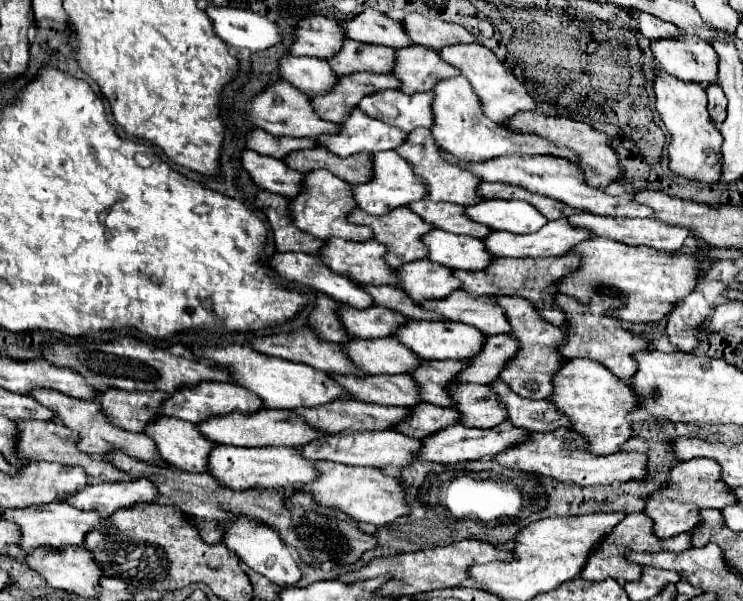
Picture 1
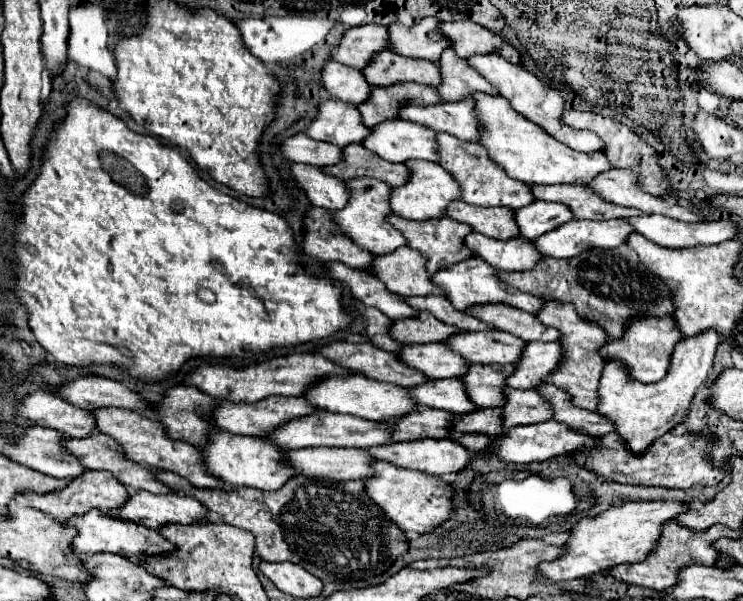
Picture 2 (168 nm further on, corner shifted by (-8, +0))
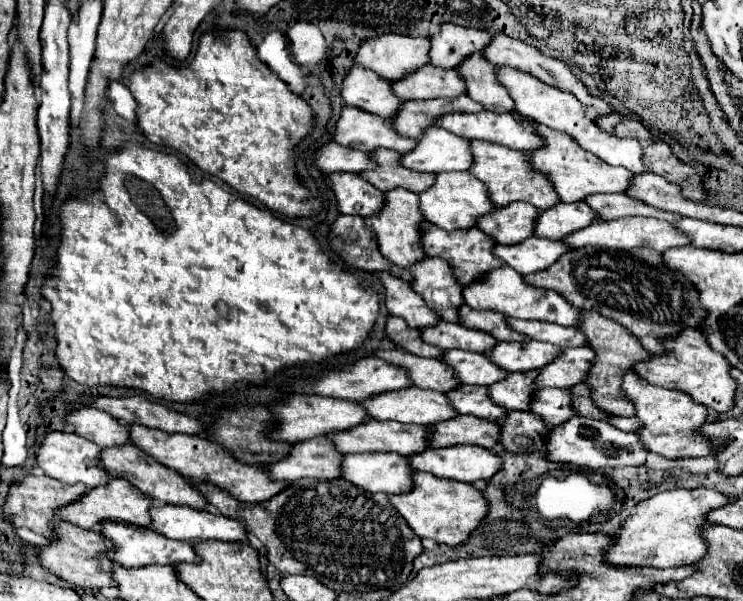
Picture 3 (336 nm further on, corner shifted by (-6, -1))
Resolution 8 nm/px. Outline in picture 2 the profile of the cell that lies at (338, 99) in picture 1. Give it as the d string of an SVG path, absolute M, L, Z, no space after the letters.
M397 83L391 87L373 87L371 97L357 105L357 109L361 111L363 123L373 129L385 119L399 119L399 111L405 105L437 105L441 101L441 95L437 95L433 87L419 83Z

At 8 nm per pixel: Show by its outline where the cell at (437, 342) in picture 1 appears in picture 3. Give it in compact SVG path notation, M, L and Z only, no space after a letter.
M527 340L527 342L497 342L487 356L491 362L507 372L525 372L525 370L539 370L547 360L553 360L559 346Z

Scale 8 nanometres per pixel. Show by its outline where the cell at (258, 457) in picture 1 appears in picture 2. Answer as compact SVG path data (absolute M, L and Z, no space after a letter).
M293 449L287 453L289 463L301 473L311 477L351 481L373 477L373 463L377 461L363 449Z

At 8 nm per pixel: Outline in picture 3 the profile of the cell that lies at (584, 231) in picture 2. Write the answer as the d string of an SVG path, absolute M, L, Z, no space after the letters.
M627 216L627 218L617 218L617 220L609 220L609 222L593 222L587 228L581 228L579 232L571 232L563 238L563 244L569 250L575 248L583 248L583 246L599 246L599 248L615 248L615 250L627 250L627 248L637 248L637 246L645 246L645 248L655 248L657 252L663 252L663 248L673 248L673 246L683 246L689 244L689 240L675 232L673 224L663 222L663 220L655 220L655 218L639 218L639 216Z

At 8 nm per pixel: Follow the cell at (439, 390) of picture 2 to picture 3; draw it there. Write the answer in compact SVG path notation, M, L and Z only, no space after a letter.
M459 384L457 388L449 390L445 394L449 398L449 404L459 412L459 414L471 414L477 418L485 420L501 420L505 408L499 408L497 404L491 404L485 386L467 386Z

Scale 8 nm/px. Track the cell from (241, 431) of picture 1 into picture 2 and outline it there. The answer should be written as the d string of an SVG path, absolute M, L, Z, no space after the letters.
M317 411L315 415L303 417L303 419L293 419L279 427L273 435L269 435L273 443L285 449L301 449L301 447L377 447L377 445L387 445L393 443L389 439L389 431L385 427L377 427L377 421L365 421L357 419L353 415L329 415L329 411Z

